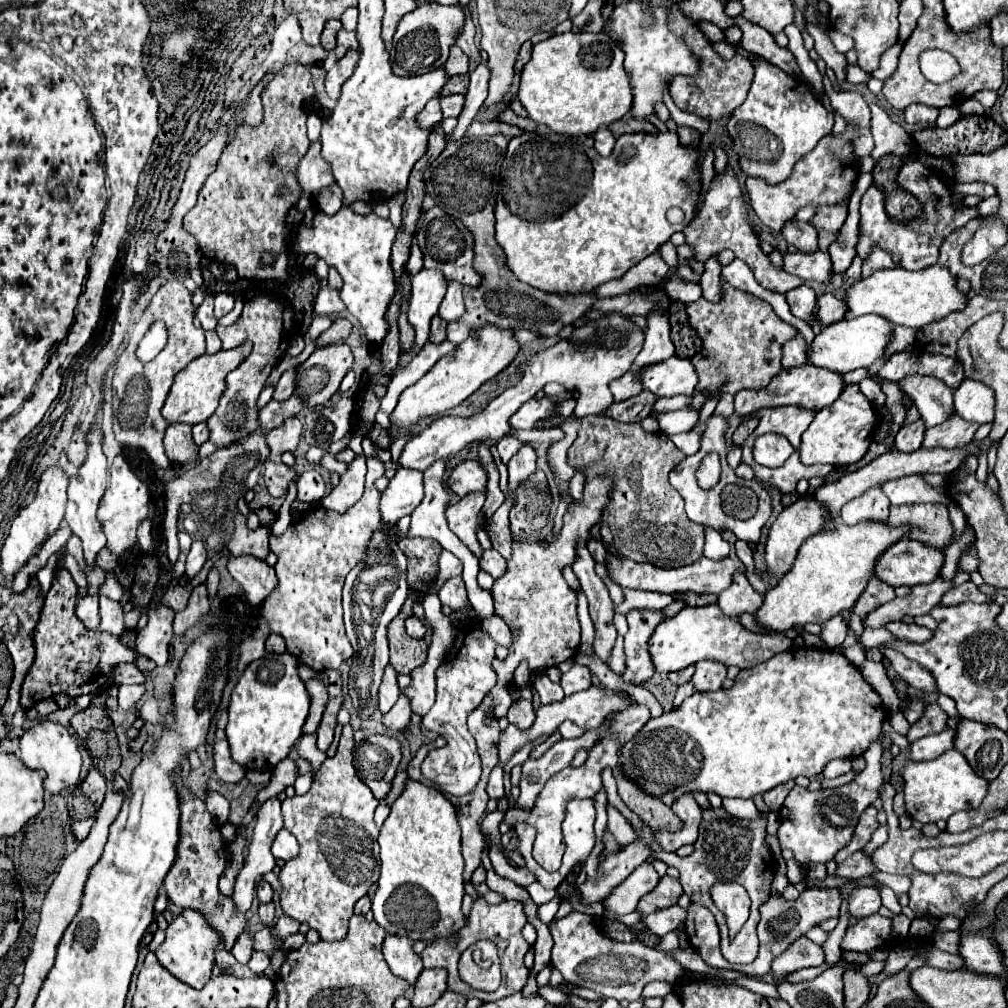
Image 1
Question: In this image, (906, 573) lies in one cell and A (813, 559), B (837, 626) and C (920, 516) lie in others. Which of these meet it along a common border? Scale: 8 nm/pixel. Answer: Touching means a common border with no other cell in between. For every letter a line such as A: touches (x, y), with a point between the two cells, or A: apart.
A: touches (883, 552)
B: apart
C: touches (922, 543)

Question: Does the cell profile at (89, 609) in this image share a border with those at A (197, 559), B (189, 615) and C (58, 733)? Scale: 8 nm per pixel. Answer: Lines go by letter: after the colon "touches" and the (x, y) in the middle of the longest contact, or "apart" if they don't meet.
A: apart
B: apart
C: apart

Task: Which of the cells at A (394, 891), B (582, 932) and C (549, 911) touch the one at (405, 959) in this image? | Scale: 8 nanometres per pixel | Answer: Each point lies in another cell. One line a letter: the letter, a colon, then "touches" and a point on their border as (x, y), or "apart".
A: touches (401, 934)
B: apart
C: apart

